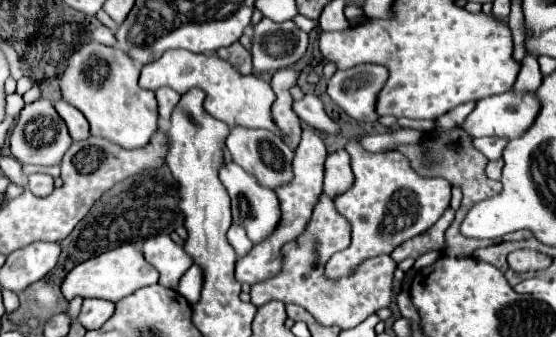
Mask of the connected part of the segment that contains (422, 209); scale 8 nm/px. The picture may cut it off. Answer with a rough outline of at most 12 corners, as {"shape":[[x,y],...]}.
{"shape":[[346,143],[356,181],[336,209],[352,243],[326,277],[352,275],[430,229],[450,205],[444,177],[404,155]]}

